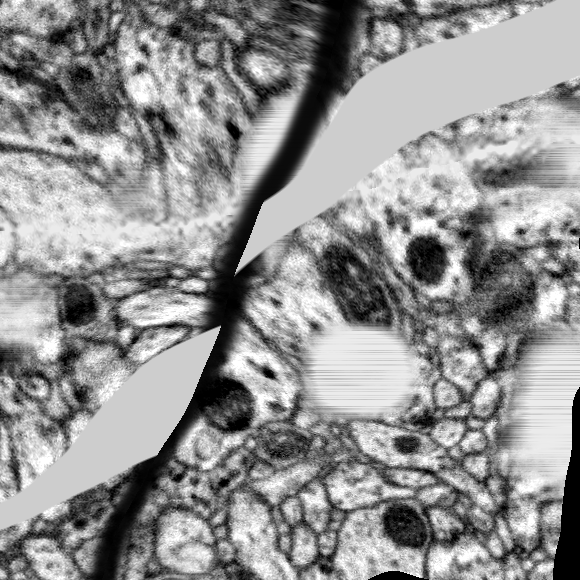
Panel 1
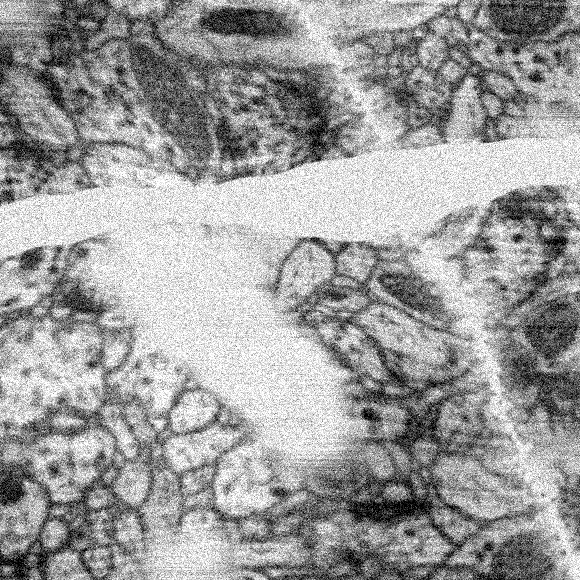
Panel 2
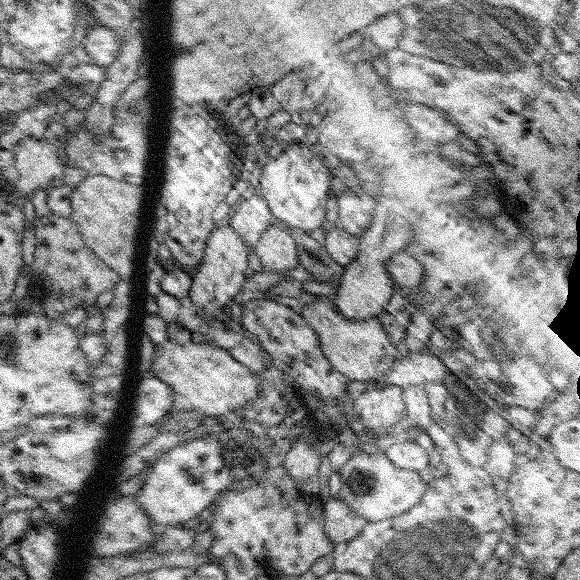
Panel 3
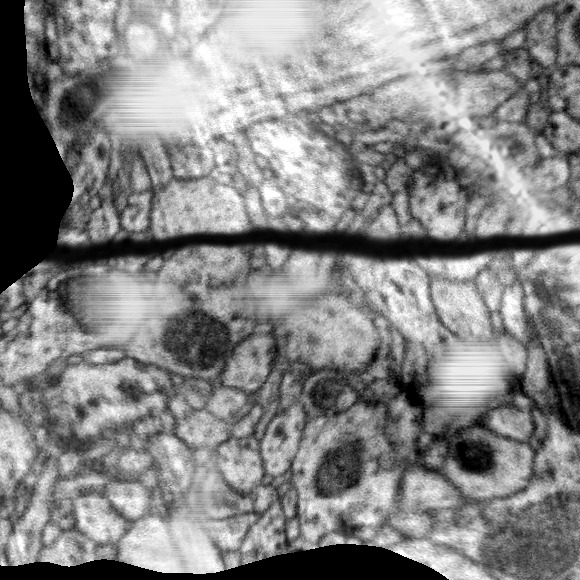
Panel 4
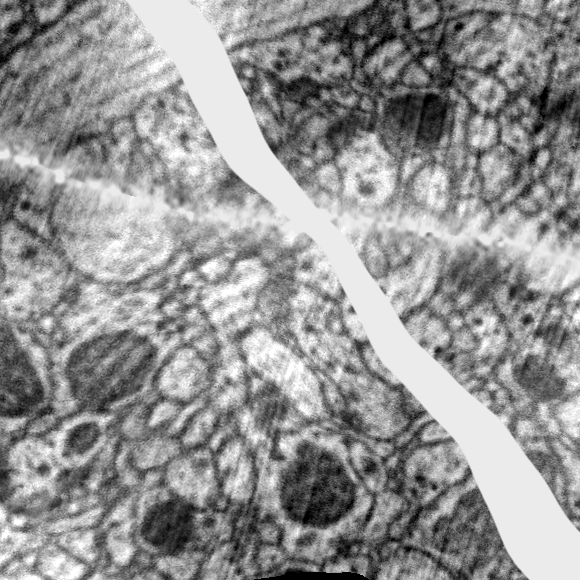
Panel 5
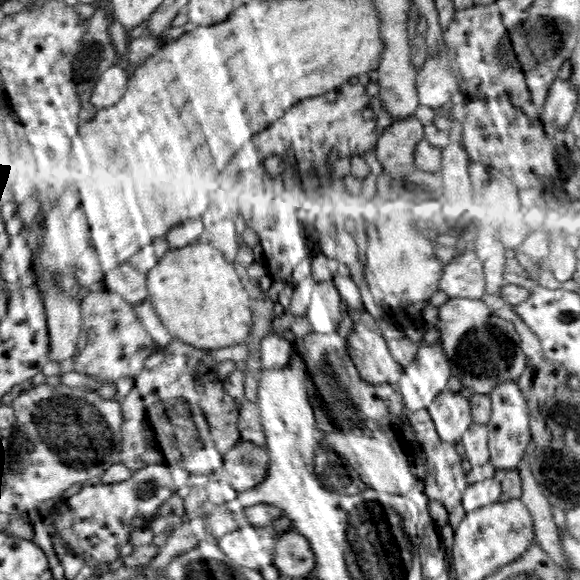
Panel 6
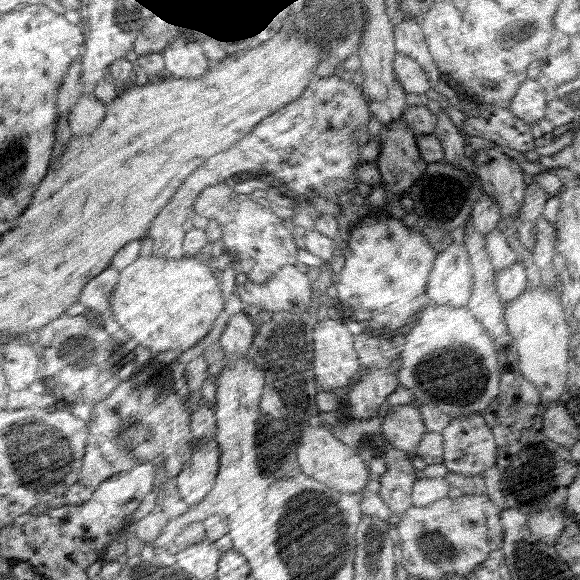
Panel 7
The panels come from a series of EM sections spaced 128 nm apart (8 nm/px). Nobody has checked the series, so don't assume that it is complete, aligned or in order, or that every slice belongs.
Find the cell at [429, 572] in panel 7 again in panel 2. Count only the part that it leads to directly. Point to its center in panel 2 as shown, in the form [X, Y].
[463, 482]

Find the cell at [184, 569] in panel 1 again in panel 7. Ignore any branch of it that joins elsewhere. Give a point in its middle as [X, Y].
[203, 559]

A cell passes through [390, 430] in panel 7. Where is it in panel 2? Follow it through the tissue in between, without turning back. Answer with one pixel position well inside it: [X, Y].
[416, 352]

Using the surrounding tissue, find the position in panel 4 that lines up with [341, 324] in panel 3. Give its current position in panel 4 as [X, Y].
[448, 272]

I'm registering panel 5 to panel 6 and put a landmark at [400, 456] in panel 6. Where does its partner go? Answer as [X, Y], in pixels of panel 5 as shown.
[334, 395]

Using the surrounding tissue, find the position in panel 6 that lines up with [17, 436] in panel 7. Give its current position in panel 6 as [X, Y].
[52, 418]

